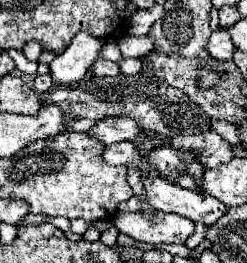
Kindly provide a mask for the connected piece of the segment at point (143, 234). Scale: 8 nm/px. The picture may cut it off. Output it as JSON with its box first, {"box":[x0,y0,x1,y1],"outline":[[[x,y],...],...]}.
{"box":[115,212,195,246],"outline":[[[141,212],[135,214],[117,214],[115,226],[119,232],[131,236],[133,240],[147,242],[153,246],[159,244],[183,244],[193,232],[195,224],[179,214],[157,212],[153,216],[145,216]]]}

